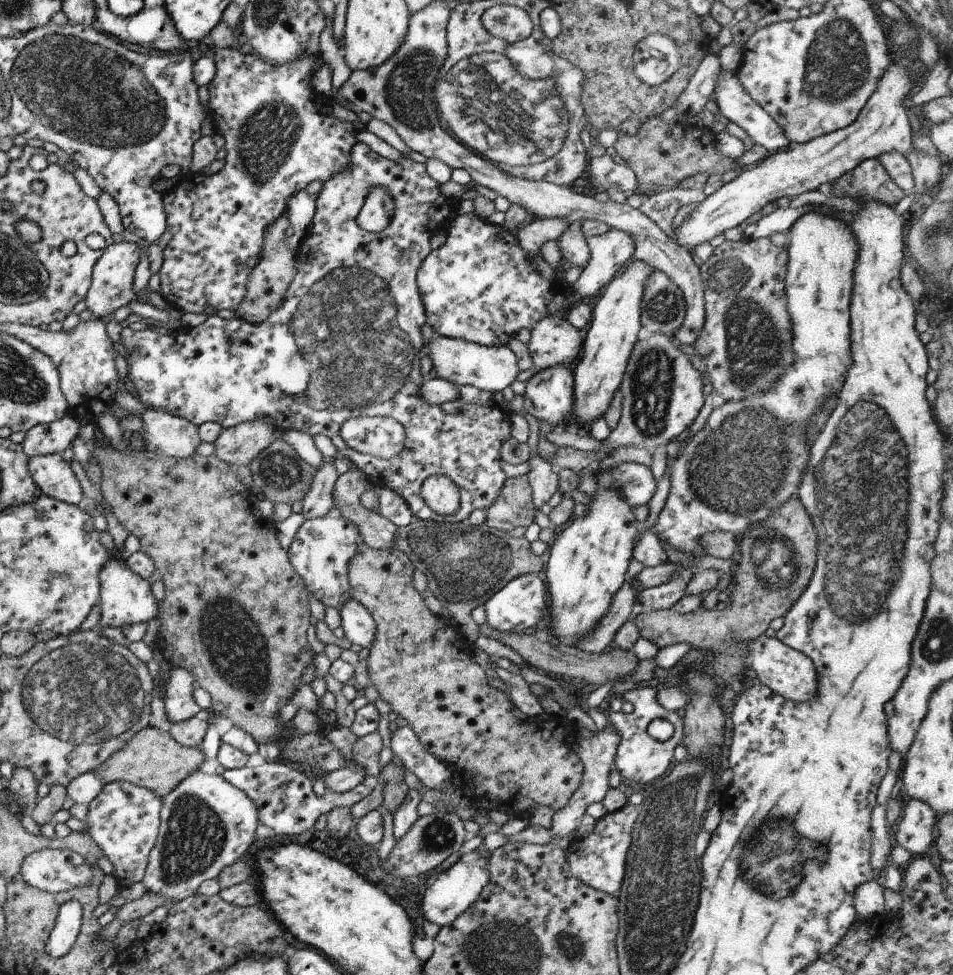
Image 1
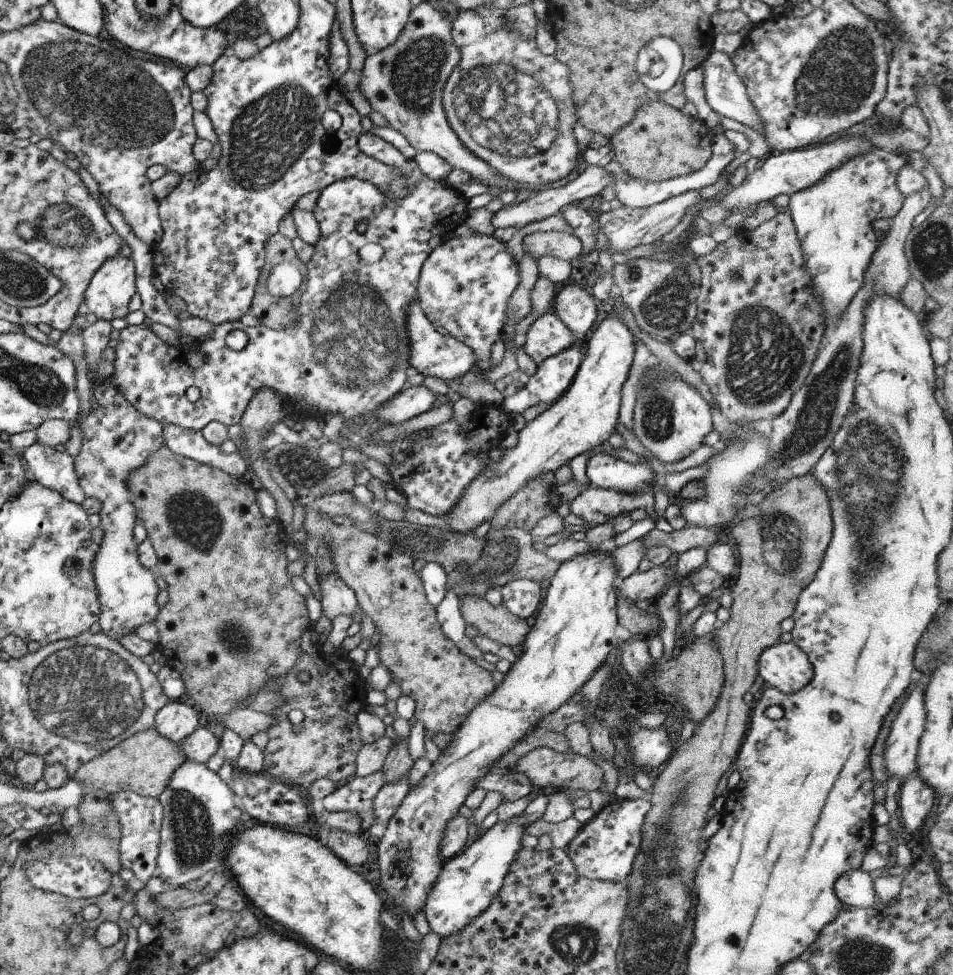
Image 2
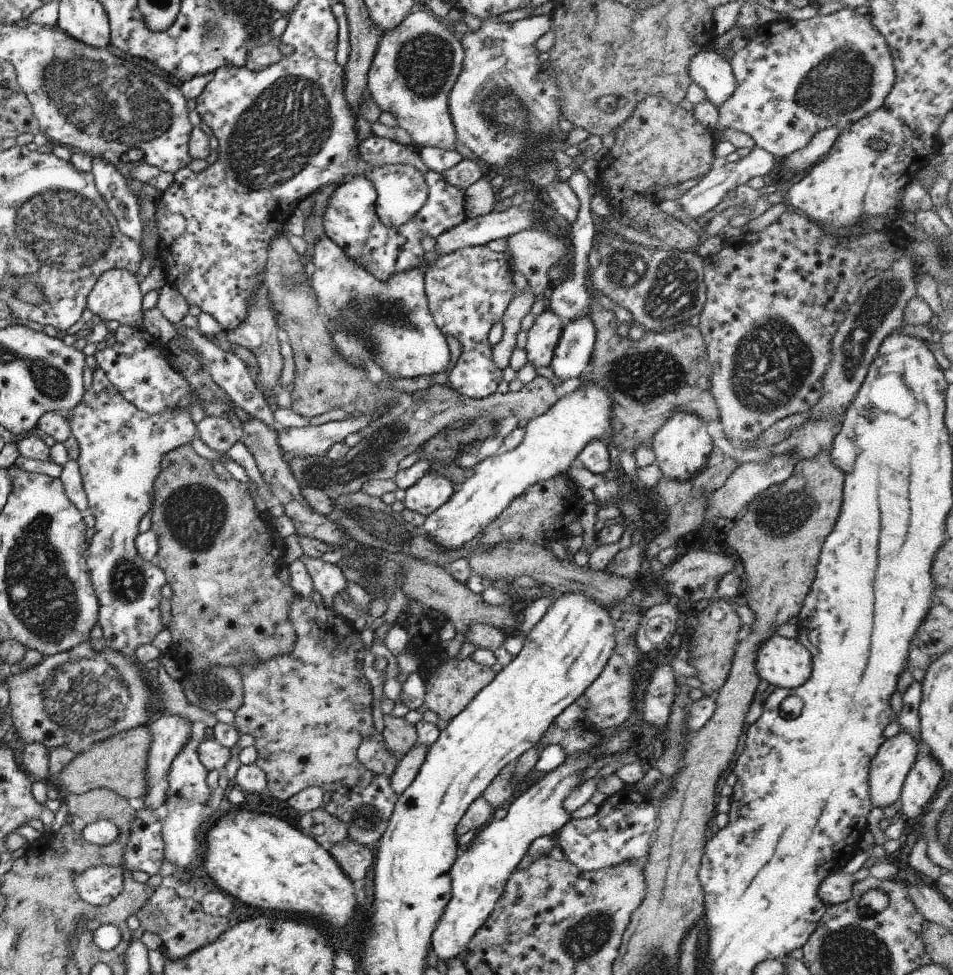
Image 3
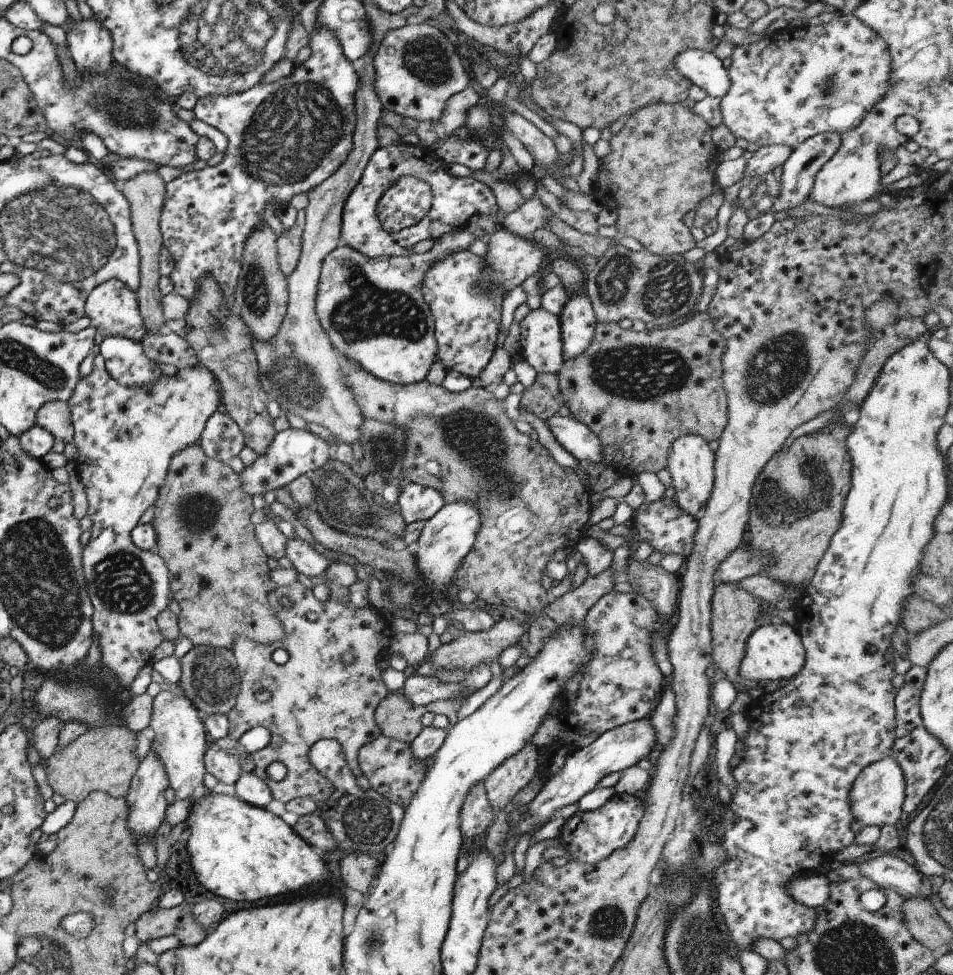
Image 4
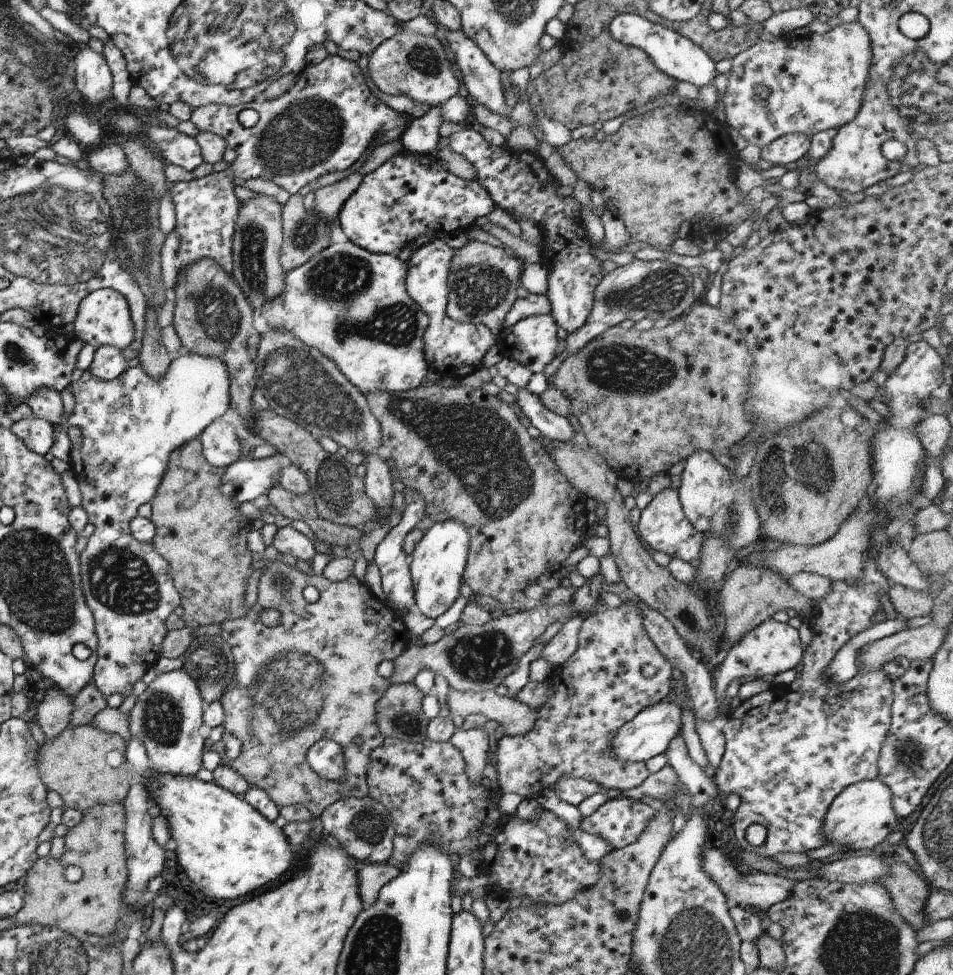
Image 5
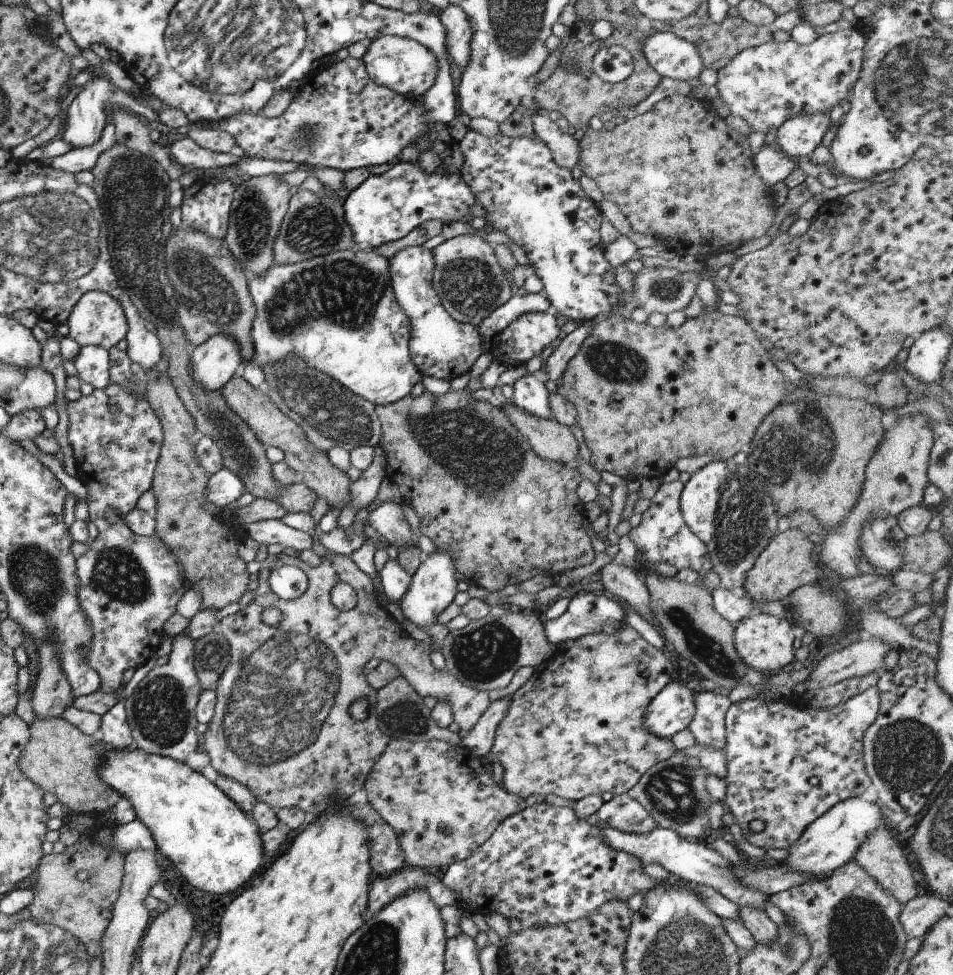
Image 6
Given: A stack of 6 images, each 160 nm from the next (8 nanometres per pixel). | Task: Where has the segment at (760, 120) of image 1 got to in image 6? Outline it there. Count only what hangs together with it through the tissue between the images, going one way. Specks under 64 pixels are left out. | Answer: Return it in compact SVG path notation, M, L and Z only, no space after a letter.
M671 32L654 33L642 42L640 49L660 77L691 80L704 68L695 47Z

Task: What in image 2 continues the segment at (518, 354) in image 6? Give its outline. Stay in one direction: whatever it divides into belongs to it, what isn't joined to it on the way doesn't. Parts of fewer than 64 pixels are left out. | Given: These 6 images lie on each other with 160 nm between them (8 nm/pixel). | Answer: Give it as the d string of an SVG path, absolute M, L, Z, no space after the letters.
M551 310L539 317L529 326L523 351L529 359L539 365L543 360L554 356L578 339Z

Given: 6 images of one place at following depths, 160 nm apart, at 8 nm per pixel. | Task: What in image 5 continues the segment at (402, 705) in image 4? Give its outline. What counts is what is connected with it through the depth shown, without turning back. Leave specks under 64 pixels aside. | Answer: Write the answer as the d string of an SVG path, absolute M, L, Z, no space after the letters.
M411 683L389 684L375 703L375 720L384 737L418 743L426 738L429 719L421 711L424 694Z

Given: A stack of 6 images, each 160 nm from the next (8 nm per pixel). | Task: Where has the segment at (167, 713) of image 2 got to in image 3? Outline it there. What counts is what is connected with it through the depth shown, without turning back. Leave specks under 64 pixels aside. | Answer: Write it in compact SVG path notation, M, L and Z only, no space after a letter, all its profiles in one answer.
M160 715L157 720L147 723L150 734L150 743L146 754L146 767L144 770L144 781L146 784L143 798L143 806L150 811L161 811L168 787L167 773L173 757L181 750L182 744L189 739L191 734L190 722L180 716Z

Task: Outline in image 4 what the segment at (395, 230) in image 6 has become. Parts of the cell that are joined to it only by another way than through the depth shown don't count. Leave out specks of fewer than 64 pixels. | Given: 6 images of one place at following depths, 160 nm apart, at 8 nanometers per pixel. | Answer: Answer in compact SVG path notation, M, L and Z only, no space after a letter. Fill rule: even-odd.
M397 142L389 146L378 146L365 166L359 182L353 186L343 204L341 212L341 227L338 245L347 246L367 259L391 258L391 256L410 256L417 242L433 241L449 234L455 229L464 229L467 220L473 214L494 216L498 210L493 194L489 188L473 178L455 178L451 176L448 165L436 157L433 150ZM415 175L423 180L431 190L432 202L429 211L420 222L406 227L399 232L385 232L375 214L375 206L383 197L385 190L399 176Z

